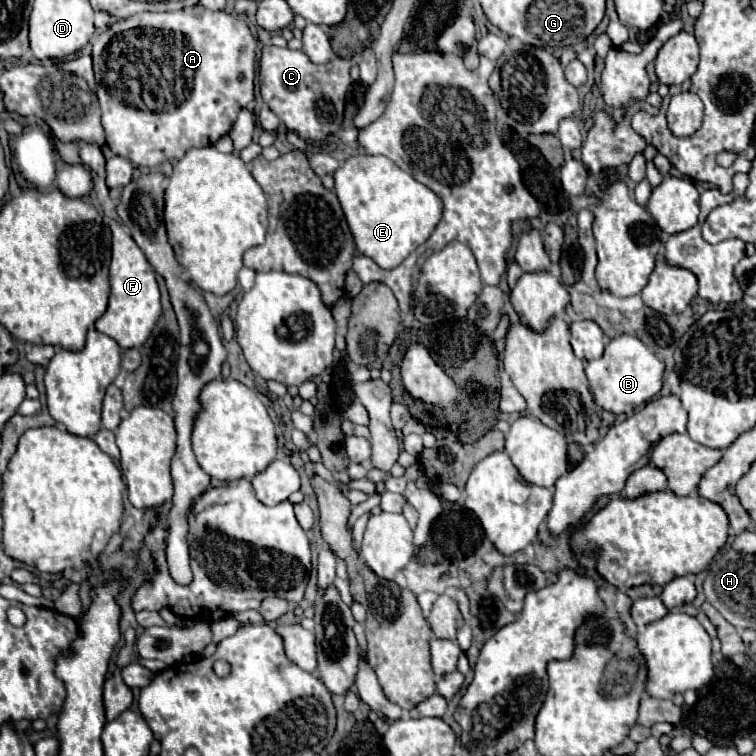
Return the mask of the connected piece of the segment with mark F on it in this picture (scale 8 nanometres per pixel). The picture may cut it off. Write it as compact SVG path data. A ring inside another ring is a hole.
M111 221L109 227L113 233L113 241L111 241L113 257L111 257L111 267L109 267L111 295L109 295L109 307L101 315L101 319L97 319L95 329L113 337L121 349L139 347L147 341L155 323L161 317L159 285L155 279L155 271L151 271L151 265L147 263L143 251L137 247L131 235L117 221Z

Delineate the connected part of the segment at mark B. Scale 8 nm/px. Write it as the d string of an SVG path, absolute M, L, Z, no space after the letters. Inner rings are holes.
M619 335L611 339L611 343L605 347L603 357L597 361L589 361L585 367L587 379L593 387L595 403L615 415L631 415L635 407L653 399L661 391L663 371L663 361L659 361L637 337L631 335Z

